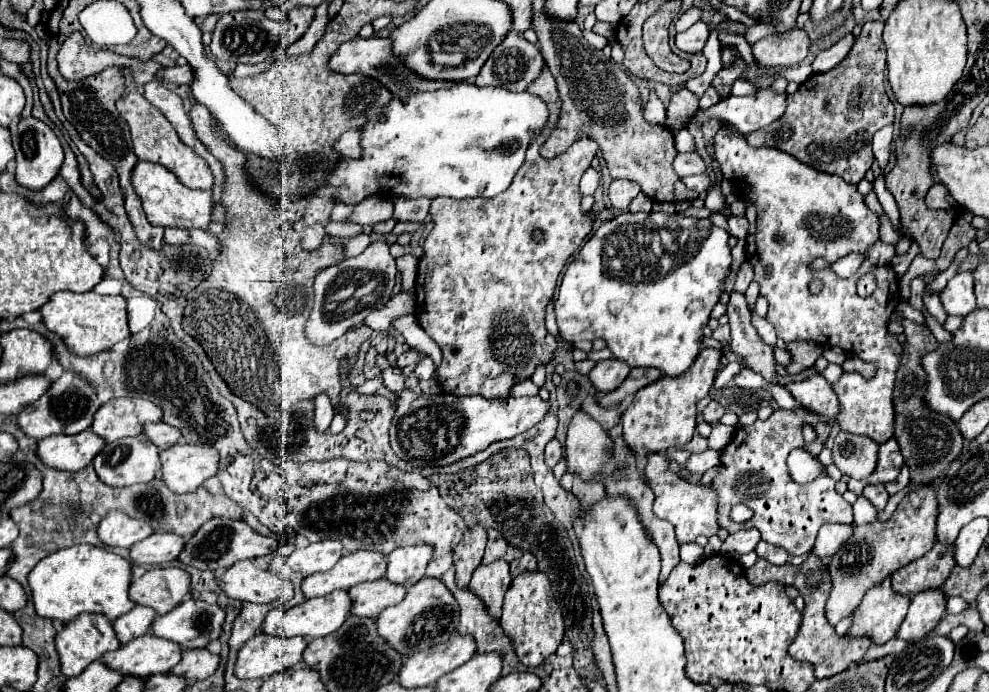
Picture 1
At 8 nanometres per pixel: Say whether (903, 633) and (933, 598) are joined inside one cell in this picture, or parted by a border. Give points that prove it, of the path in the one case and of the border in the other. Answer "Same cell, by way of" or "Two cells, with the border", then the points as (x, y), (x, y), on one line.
Same cell, by way of (910, 631), (923, 606)

